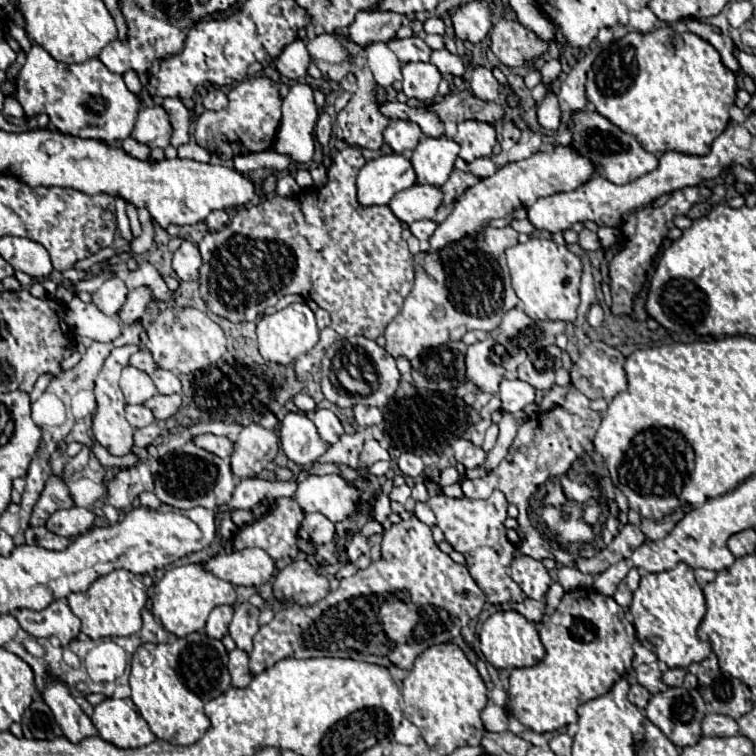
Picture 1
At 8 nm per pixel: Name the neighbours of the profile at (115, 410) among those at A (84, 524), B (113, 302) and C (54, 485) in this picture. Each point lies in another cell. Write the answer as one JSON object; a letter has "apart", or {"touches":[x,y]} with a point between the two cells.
{"A":"apart","B":"apart","C":"apart"}

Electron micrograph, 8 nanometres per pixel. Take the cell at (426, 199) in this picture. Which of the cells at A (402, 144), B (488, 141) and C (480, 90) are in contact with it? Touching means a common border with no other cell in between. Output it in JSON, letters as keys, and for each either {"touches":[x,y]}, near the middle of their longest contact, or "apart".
{"A":"apart","B":"apart","C":"apart"}

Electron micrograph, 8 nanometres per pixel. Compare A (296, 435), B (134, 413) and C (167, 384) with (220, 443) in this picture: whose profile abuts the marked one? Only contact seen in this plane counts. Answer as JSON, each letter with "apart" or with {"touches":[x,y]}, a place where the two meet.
{"A":"apart","B":"apart","C":"apart"}

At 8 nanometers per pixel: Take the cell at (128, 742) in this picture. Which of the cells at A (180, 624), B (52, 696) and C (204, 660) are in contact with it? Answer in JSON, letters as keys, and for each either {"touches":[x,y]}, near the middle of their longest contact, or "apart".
{"A":"apart","B":{"touches":[94,725]},"C":{"touches":[143,718]}}

